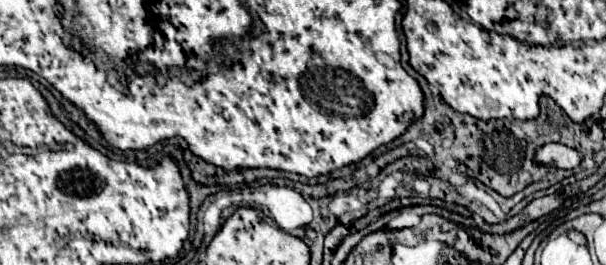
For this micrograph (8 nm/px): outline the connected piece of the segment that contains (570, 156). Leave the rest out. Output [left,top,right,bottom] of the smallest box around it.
[535,144,581,170]

